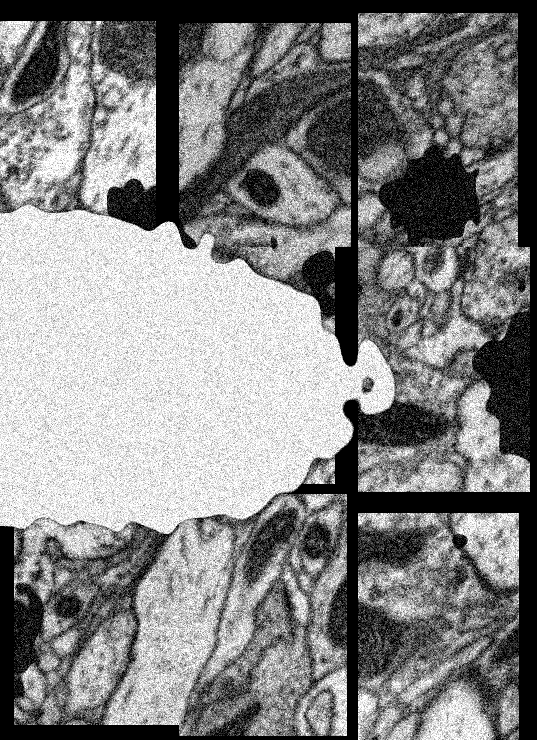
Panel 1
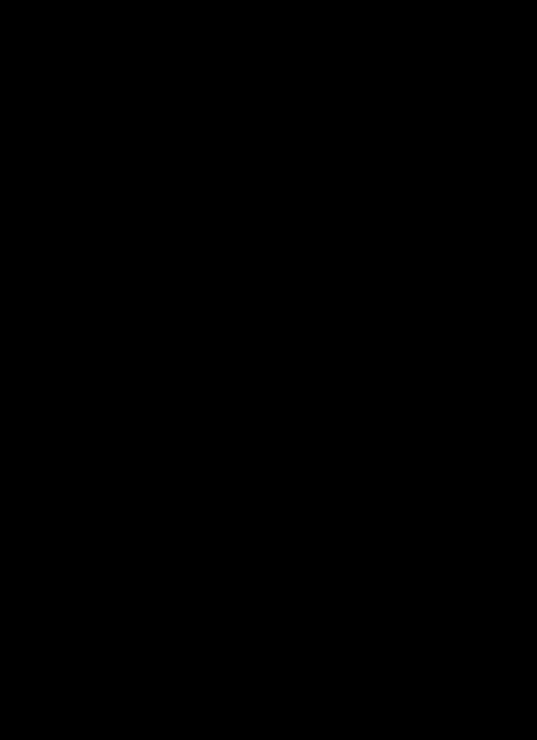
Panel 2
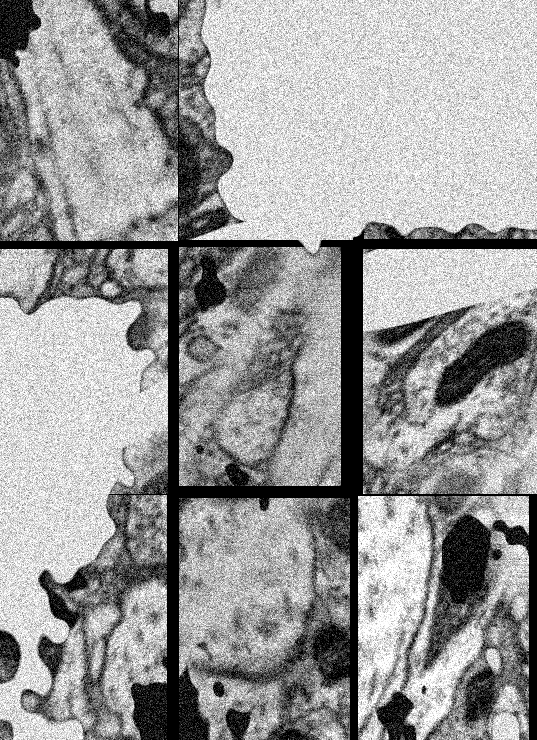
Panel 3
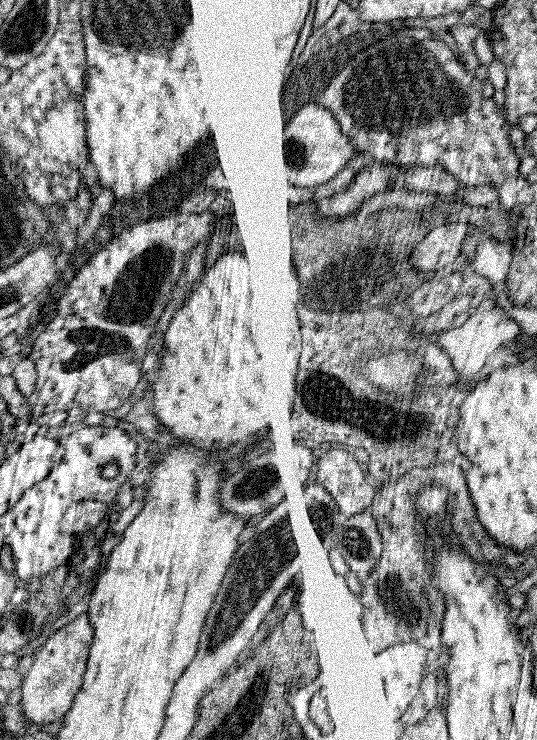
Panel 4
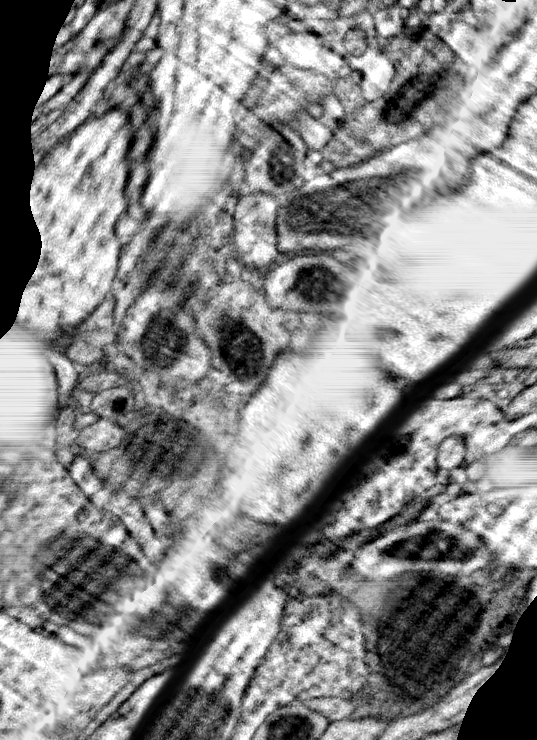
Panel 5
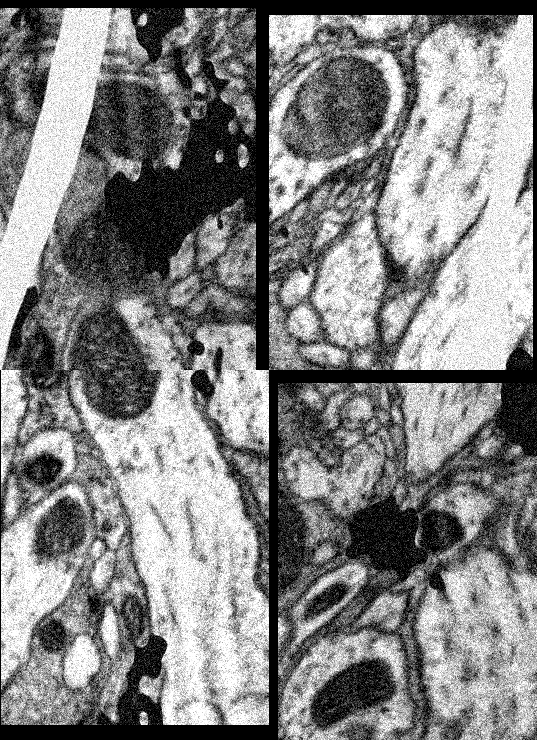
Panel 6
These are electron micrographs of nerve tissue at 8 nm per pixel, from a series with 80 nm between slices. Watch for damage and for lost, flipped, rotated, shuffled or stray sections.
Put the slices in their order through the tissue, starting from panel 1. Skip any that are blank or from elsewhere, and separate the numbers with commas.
1, 4, 5, 3, 6

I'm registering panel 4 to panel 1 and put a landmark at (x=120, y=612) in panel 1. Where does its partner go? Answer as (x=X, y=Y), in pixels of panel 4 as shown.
(x=75, y=627)

